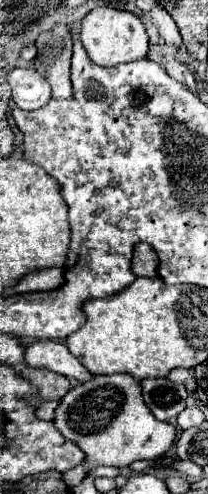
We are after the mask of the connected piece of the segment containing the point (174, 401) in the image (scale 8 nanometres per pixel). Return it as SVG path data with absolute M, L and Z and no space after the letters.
M144 379L142 395L148 409L160 421L174 421L174 417L186 407L186 387L168 379Z

